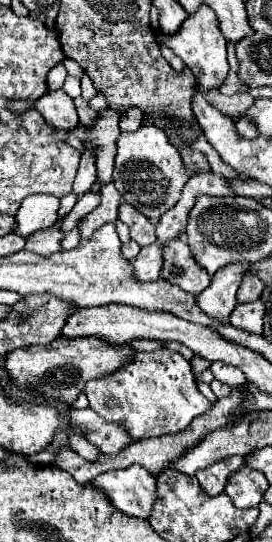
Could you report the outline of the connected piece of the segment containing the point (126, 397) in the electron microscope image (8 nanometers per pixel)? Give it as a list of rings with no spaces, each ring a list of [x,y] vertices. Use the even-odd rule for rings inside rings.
[[[168,348],[154,352],[134,352],[128,364],[122,364],[108,376],[100,380],[90,380],[84,386],[90,408],[98,412],[106,422],[122,424],[128,436],[136,440],[178,434],[186,430],[188,424],[204,414],[212,404],[198,392],[196,378],[190,362]]]

